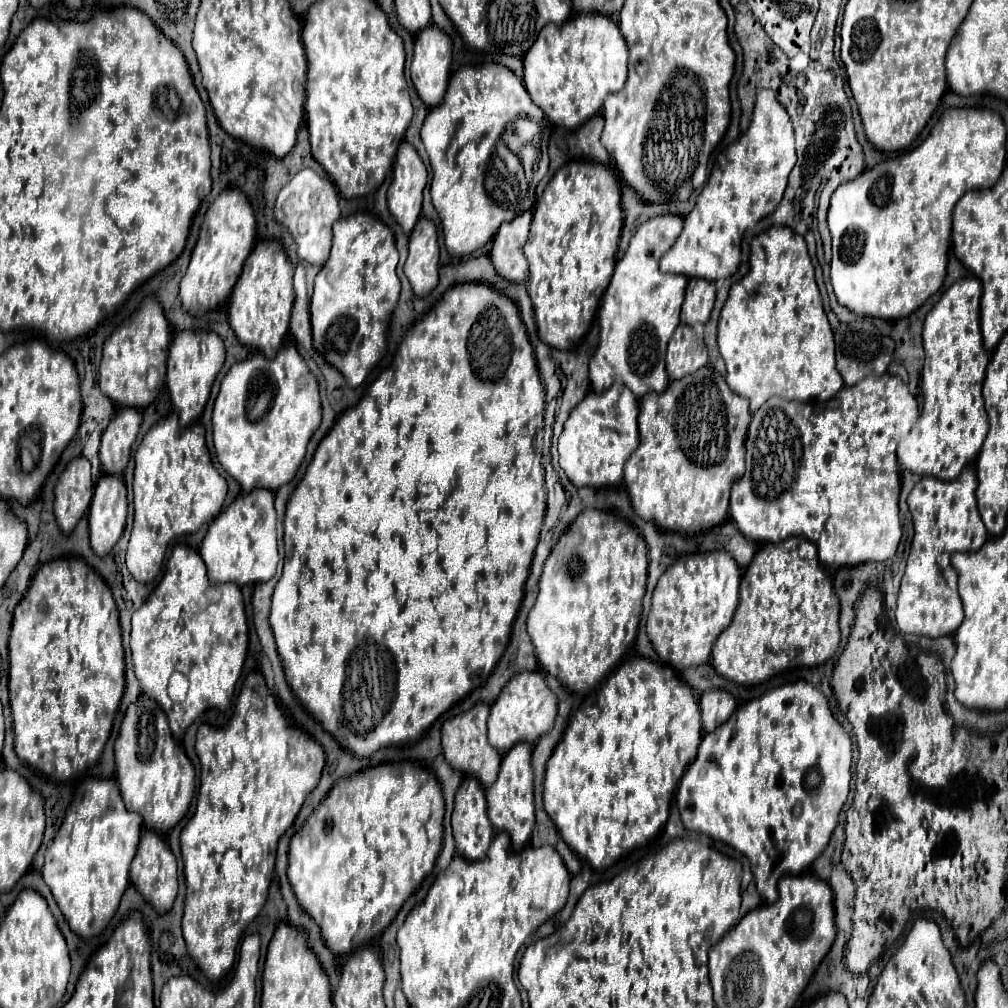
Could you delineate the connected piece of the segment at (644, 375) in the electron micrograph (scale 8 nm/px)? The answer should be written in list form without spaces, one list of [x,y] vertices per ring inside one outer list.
[[[656,215],[648,219],[638,227],[634,237],[630,239],[626,255],[616,263],[614,275],[610,279],[610,285],[600,305],[600,343],[590,359],[590,383],[596,393],[602,393],[614,381],[622,381],[638,399],[648,391],[662,393],[668,387],[664,355],[666,355],[666,345],[670,337],[680,323],[680,307],[684,301],[684,289],[688,279],[684,275],[662,273],[658,267],[658,261],[678,239],[680,229],[682,229],[682,217],[678,215]]]

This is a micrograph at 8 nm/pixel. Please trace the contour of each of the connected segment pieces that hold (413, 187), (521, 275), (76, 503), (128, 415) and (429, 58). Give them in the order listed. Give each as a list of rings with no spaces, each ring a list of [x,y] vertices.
[[[400,143],[396,153],[392,183],[388,187],[388,209],[404,233],[412,233],[420,211],[428,171],[410,143]]]
[[[524,211],[516,219],[502,223],[494,235],[494,245],[490,251],[492,263],[496,263],[500,275],[504,275],[510,283],[522,283],[528,277],[528,263],[522,249],[528,239],[530,221],[532,211]]]
[[[78,457],[68,463],[64,473],[56,483],[56,499],[54,499],[54,515],[60,529],[70,535],[80,517],[86,513],[92,495],[94,483],[90,477],[90,461],[86,457]]]
[[[132,407],[118,409],[102,435],[100,463],[106,475],[122,475],[130,461],[130,449],[140,431],[142,415]]]
[[[436,25],[416,35],[412,57],[412,83],[428,107],[436,107],[446,93],[452,61],[452,41]]]

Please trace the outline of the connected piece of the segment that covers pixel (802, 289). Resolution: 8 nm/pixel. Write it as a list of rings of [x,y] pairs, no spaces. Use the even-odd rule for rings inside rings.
[[[786,225],[770,227],[752,241],[752,257],[748,275],[732,285],[730,295],[722,307],[718,325],[718,347],[726,363],[726,381],[732,391],[750,399],[754,413],[770,397],[788,401],[826,401],[844,387],[836,371],[834,331],[822,307],[822,297],[814,279],[814,267],[806,249],[806,241]]]

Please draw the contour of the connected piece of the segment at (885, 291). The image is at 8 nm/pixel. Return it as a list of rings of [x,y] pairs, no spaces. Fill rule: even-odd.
[[[962,107],[946,109],[944,115],[940,117],[940,121],[932,127],[930,135],[910,153],[904,153],[900,157],[888,159],[884,163],[878,163],[876,167],[864,171],[864,175],[858,175],[856,179],[842,183],[830,201],[830,209],[828,209],[828,227],[832,233],[832,287],[834,293],[840,301],[840,305],[848,307],[850,311],[858,313],[858,315],[868,315],[868,317],[880,317],[880,319],[902,319],[908,317],[910,313],[914,313],[928,297],[932,297],[944,283],[946,277],[946,263],[948,263],[948,251],[950,251],[950,233],[952,233],[952,209],[958,203],[958,199],[972,189],[988,189],[994,187],[996,179],[1002,175],[1002,169],[1006,165],[1006,127],[1002,123],[1002,117],[996,111],[990,109],[979,109],[976,107]]]

